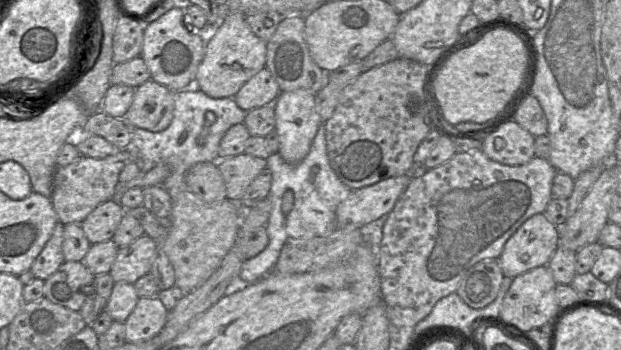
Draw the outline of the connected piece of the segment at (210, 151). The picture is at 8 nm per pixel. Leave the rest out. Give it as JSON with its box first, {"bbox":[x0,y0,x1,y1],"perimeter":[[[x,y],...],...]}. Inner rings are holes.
{"bbox":[128,86,248,199],"perimeter":[[[196,86],[190,89],[182,89],[174,92],[174,113],[170,125],[163,131],[151,132],[138,127],[130,127],[131,142],[128,148],[136,154],[136,160],[140,161],[141,169],[144,163],[160,163],[170,167],[171,174],[164,181],[163,187],[169,192],[173,199],[181,191],[186,189],[185,174],[196,163],[218,162],[219,144],[225,133],[235,124],[243,123],[248,111],[240,108],[235,98],[212,98],[198,89]],[[204,133],[205,143],[198,144],[198,138]]]}

